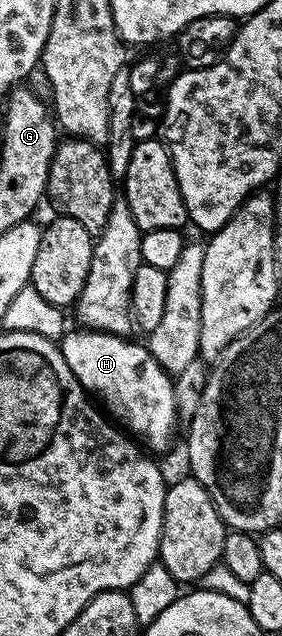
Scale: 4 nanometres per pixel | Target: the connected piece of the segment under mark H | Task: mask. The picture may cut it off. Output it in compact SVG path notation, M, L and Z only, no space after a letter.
M77 329L67 331L60 339L62 355L74 378L105 407L119 427L125 428L135 439L143 438L154 450L164 449L174 434L176 423L176 393L170 383L173 382L171 375L145 345L126 342L130 340L116 334Z

